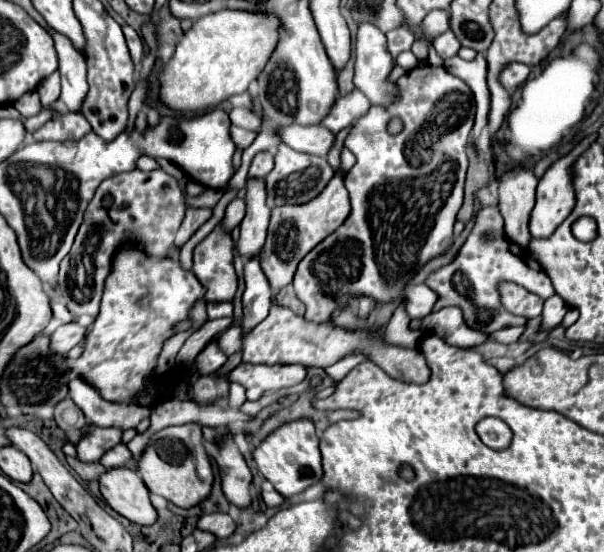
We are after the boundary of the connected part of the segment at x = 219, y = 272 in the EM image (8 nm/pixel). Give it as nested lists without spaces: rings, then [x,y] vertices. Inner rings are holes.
[[[221,223],[195,247],[193,273],[207,287],[206,302],[233,302],[238,289],[233,255],[233,237]]]

